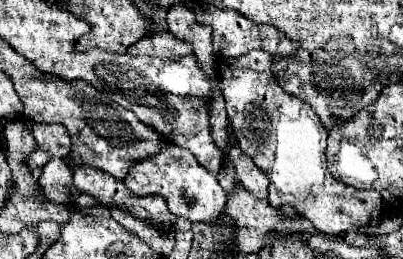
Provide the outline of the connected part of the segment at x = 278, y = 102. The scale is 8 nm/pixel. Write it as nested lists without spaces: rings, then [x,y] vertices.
[[[252,50],[244,56],[236,58],[222,58],[220,60],[220,80],[222,80],[222,94],[226,102],[228,120],[232,126],[232,132],[236,134],[236,144],[244,154],[248,154],[254,164],[268,176],[268,204],[274,208],[290,206],[296,210],[298,216],[310,220],[314,228],[328,234],[344,234],[350,230],[360,230],[370,226],[370,222],[384,218],[386,202],[380,196],[378,190],[356,190],[340,180],[334,180],[326,166],[326,138],[328,130],[324,130],[320,118],[312,112],[312,108],[304,102],[298,102],[298,98],[292,98],[274,80],[272,74],[272,58],[270,54],[264,54],[264,50]]]

